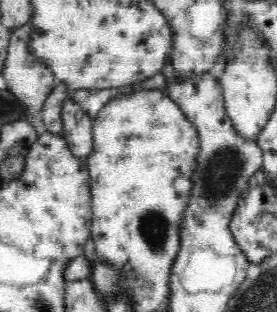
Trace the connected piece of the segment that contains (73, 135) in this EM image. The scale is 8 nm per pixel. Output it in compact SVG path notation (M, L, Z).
M70 100L65 102L62 112L61 135L69 147L70 155L86 165L93 154L93 120Z

